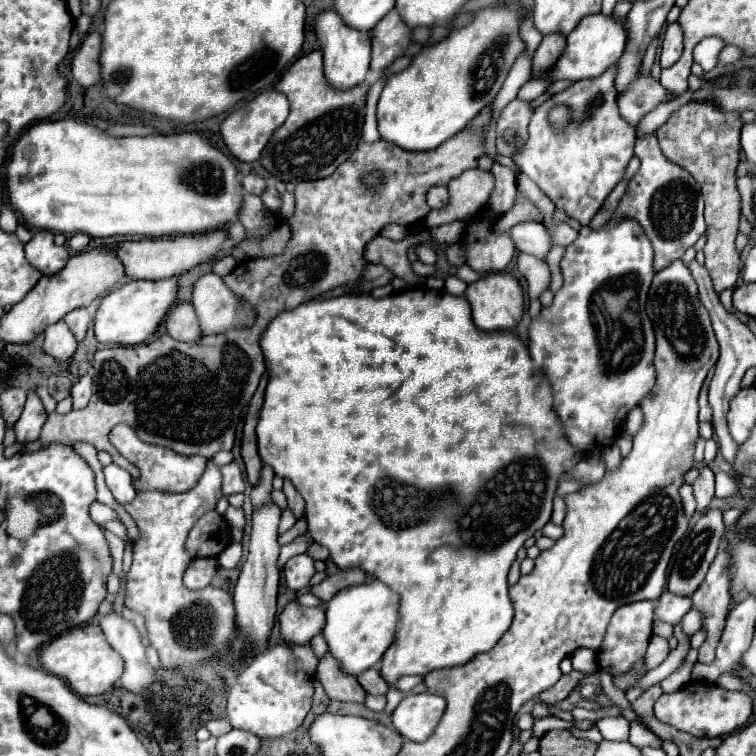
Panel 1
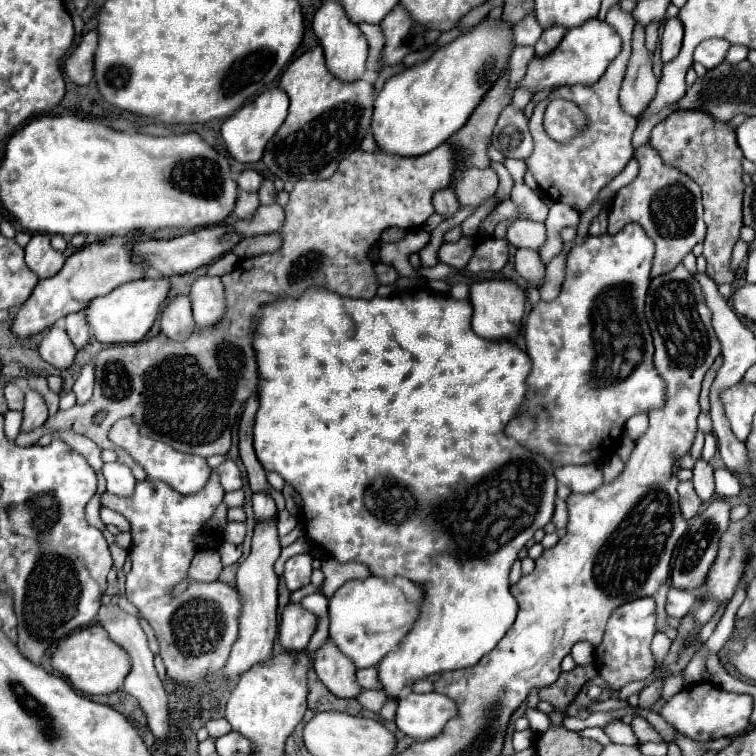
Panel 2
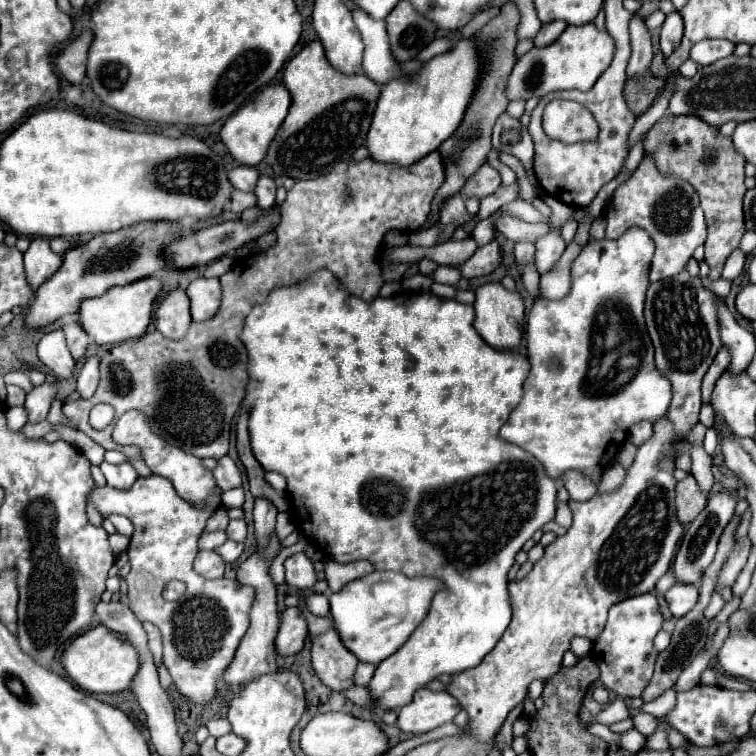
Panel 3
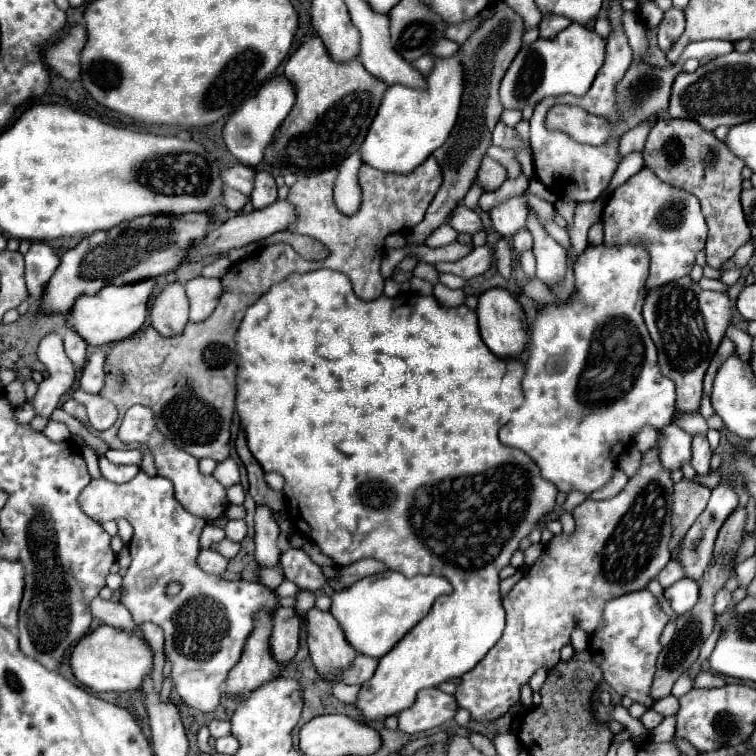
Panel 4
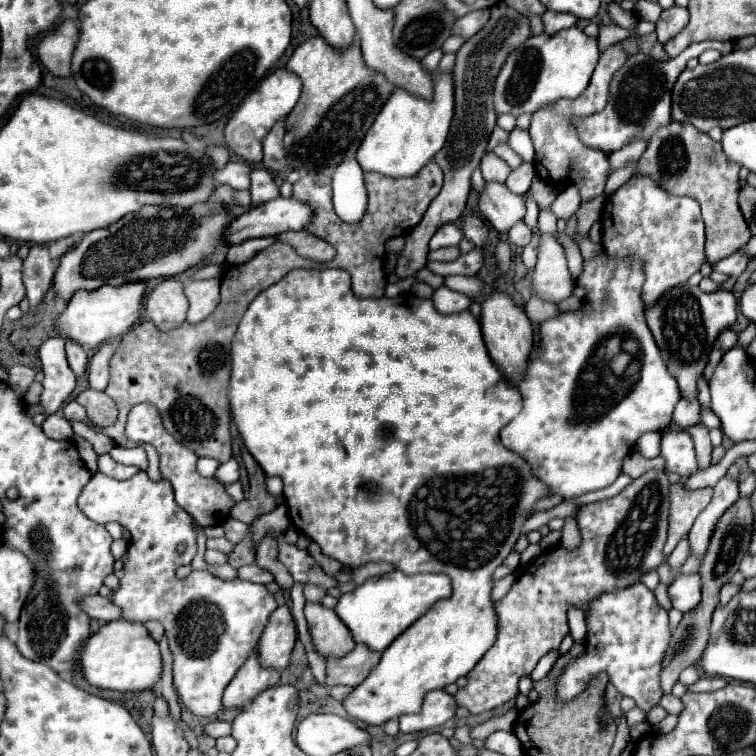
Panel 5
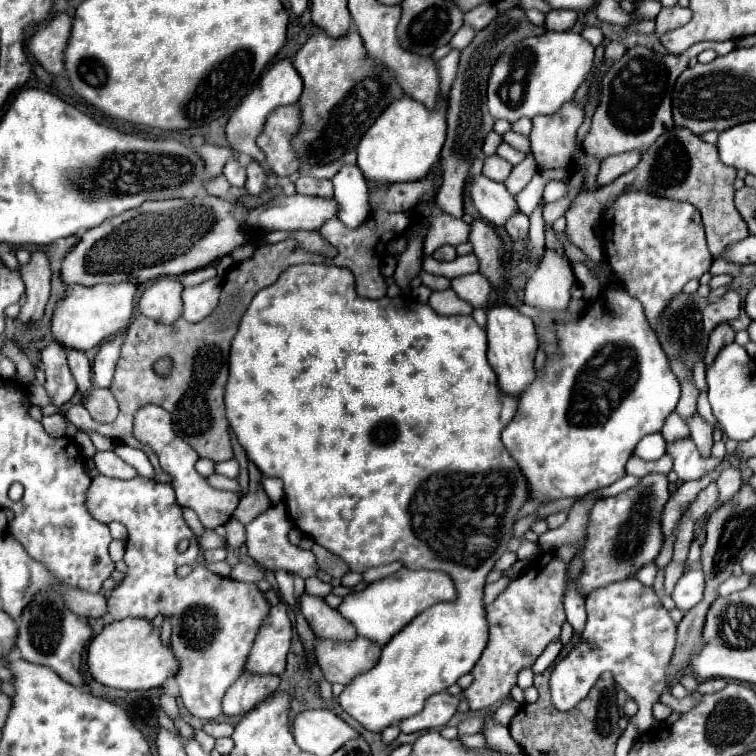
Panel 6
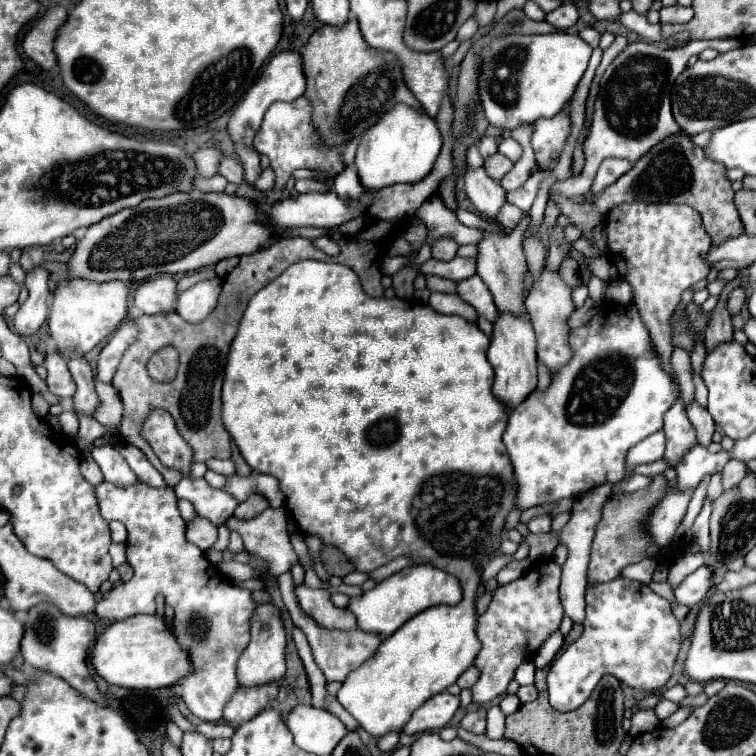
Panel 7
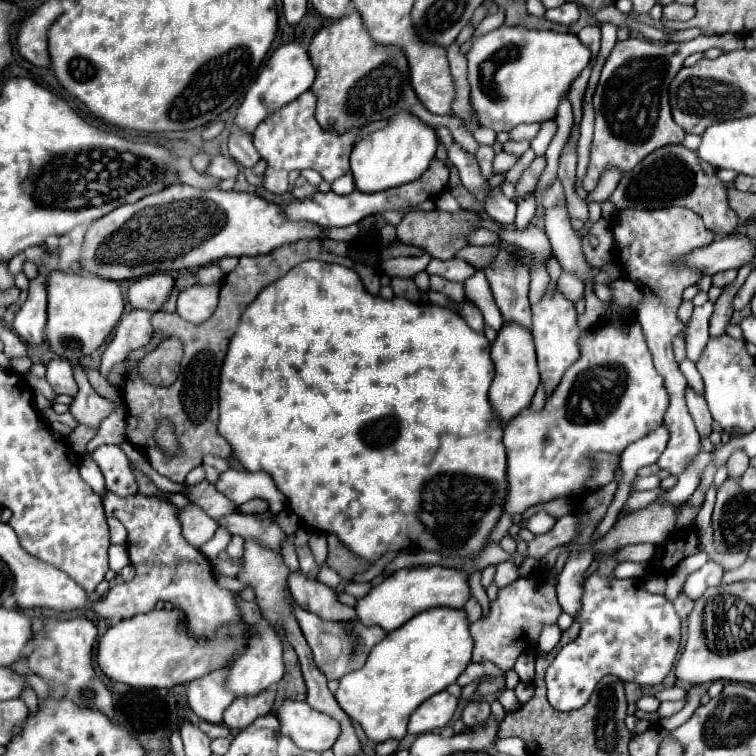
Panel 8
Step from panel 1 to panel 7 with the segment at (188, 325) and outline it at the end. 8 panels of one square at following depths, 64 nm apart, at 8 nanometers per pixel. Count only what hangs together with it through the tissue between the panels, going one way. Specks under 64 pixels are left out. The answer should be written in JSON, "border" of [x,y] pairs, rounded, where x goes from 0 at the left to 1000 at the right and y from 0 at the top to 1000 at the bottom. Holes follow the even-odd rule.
{"border":[[[204,365],[183,376],[177,384],[177,405],[188,415],[228,415],[233,413],[235,399],[235,376],[228,365]]]}

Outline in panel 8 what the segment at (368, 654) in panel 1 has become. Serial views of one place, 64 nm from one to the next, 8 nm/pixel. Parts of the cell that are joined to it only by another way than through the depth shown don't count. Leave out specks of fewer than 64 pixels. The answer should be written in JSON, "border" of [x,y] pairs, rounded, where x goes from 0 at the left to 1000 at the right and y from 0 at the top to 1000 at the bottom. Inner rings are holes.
{"border":[[[545,749],[521,757],[500,775],[495,775],[481,791],[471,796],[468,807],[481,828],[503,828],[508,831],[508,836],[519,836],[558,807],[566,807],[571,802],[611,804],[619,791],[622,791],[622,775],[611,757],[585,749]]]}

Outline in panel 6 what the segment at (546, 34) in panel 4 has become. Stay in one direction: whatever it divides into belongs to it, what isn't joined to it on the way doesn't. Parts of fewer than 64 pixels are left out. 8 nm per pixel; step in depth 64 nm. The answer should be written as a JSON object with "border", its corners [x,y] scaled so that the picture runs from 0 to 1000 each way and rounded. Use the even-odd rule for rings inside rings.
{"border":[[[728,13],[722,19],[722,40],[754,40],[765,26],[765,19],[757,13]]]}

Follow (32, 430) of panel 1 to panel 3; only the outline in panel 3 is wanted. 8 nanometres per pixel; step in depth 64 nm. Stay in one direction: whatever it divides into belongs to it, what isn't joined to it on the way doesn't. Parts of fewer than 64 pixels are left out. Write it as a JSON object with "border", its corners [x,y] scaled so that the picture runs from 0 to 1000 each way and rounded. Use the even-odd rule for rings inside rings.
{"border":[[[61,505],[45,516],[40,516],[34,521],[34,545],[37,545],[37,558],[40,561],[48,561],[48,558],[56,558],[61,556],[61,548],[66,542],[66,532],[71,529],[74,524],[74,511]]]}

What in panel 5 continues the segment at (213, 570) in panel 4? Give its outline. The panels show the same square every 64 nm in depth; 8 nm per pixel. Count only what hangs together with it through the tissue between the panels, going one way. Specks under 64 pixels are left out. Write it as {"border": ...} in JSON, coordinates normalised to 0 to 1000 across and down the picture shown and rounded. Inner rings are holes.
{"border":[[[272,728],[270,741],[272,741],[278,749],[294,749],[294,746],[302,743],[302,735],[294,733],[294,730],[288,730],[288,728]]]}

